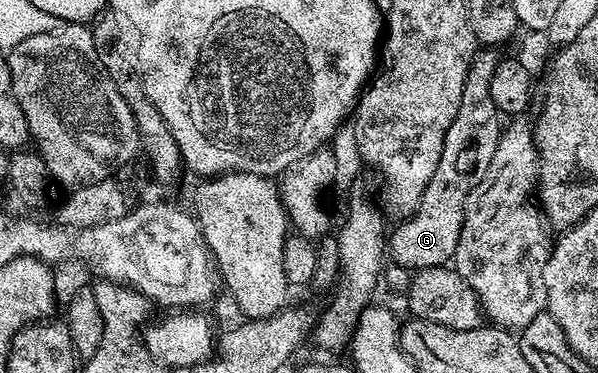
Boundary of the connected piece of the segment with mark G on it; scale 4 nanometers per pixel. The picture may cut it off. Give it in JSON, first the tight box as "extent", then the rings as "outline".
{"extent":[389,49,500,272],"outline":[[[482,49],[475,54],[464,81],[460,109],[444,137],[440,165],[436,165],[436,173],[432,173],[432,181],[428,181],[424,197],[420,197],[420,205],[413,215],[399,222],[395,231],[393,228],[389,232],[389,258],[407,267],[407,272],[447,266],[454,258],[456,245],[460,245],[460,229],[466,220],[466,202],[472,189],[484,177],[488,165],[492,165],[492,153],[496,153],[498,144],[500,112],[492,101],[490,82],[492,73],[496,73],[499,58],[499,52],[494,49]]]}

